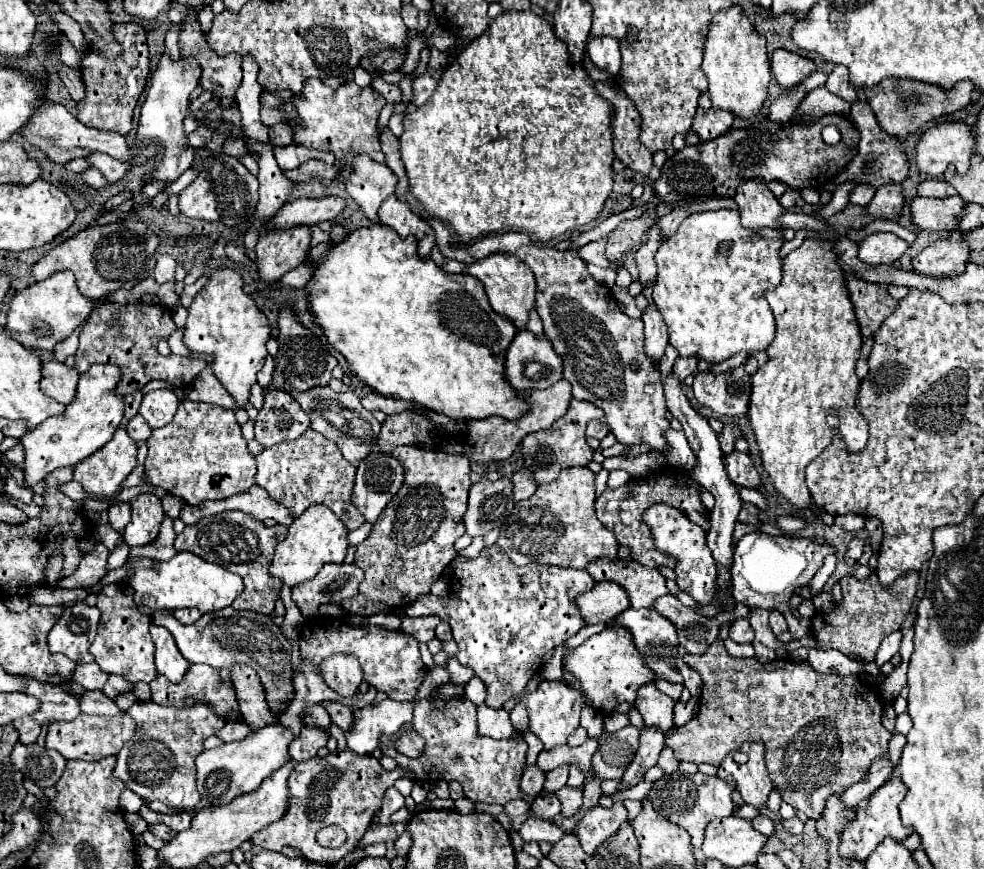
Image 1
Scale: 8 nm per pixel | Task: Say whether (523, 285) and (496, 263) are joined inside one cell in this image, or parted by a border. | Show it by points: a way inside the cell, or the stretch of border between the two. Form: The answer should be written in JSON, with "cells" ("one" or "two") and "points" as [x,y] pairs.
{"cells":"one","points":[[506,274]]}

